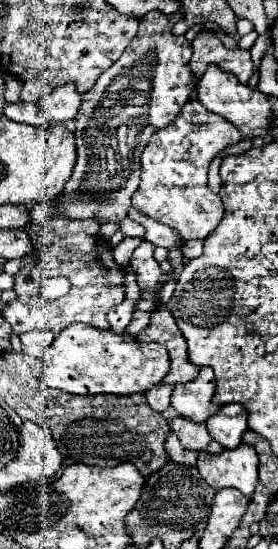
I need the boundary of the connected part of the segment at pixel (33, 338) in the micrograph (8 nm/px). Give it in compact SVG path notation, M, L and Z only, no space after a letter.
M27 331L21 335L21 345L23 353L43 357L45 351L51 347L55 335L51 331Z

